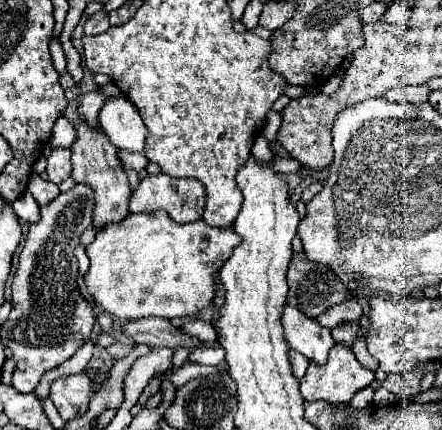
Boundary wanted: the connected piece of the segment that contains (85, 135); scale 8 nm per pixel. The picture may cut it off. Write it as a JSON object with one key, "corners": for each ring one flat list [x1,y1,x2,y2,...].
{"corners":[[84,121,76,127,78,139,70,147,72,151,72,179,76,183,84,183,94,191,94,209,92,209,92,225,96,231,106,227,108,223,120,223,130,211,130,195,132,189,128,185,128,177,122,169,122,163,118,159,118,149,108,141,102,129,92,129]]}

